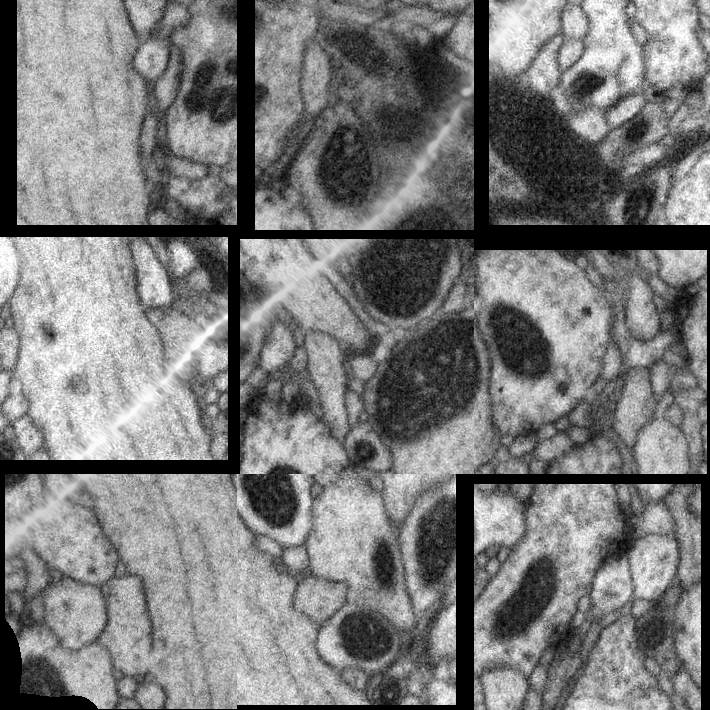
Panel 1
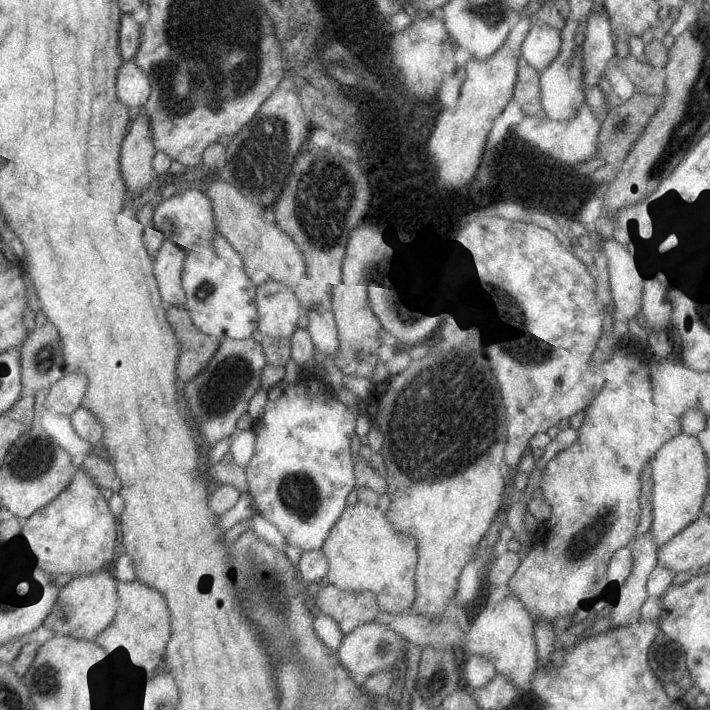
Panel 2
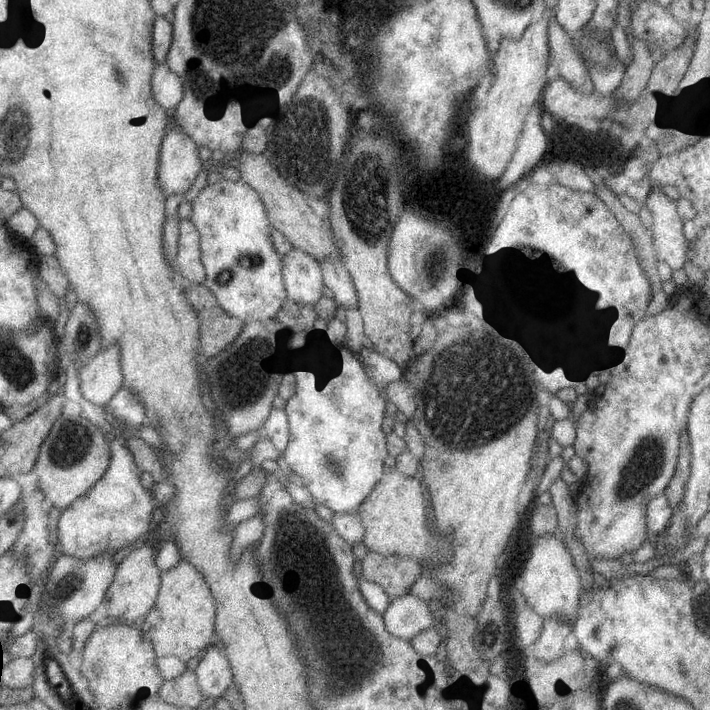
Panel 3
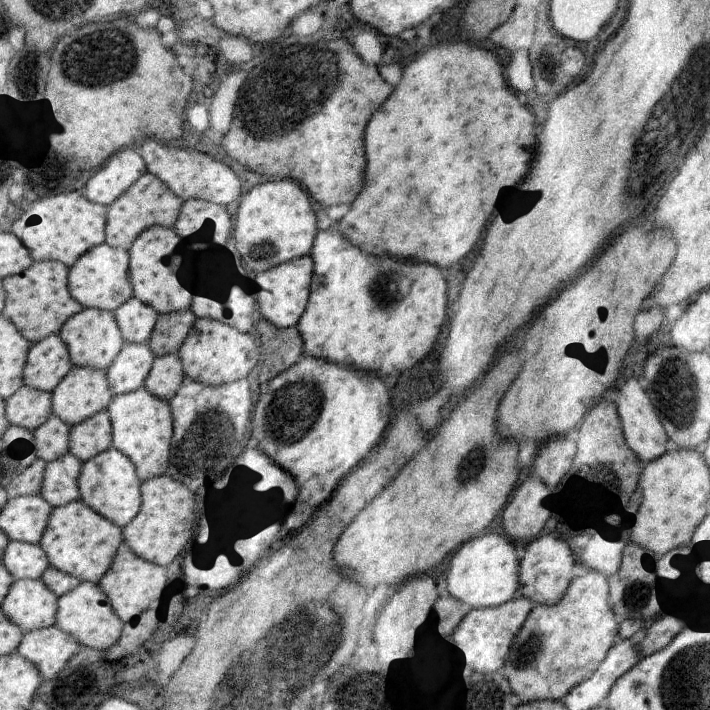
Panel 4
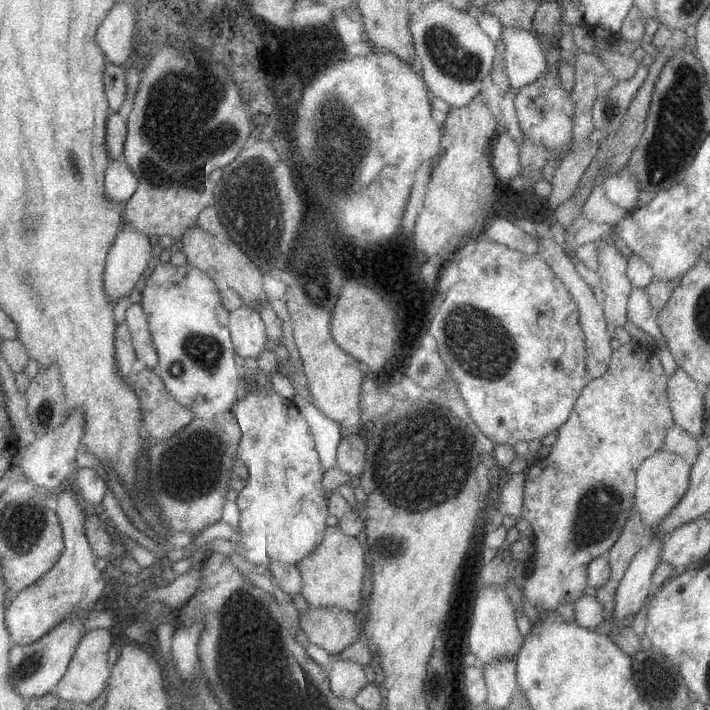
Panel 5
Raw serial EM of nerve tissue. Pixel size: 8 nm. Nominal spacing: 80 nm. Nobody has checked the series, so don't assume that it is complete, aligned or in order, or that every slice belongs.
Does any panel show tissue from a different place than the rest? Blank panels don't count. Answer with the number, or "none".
4

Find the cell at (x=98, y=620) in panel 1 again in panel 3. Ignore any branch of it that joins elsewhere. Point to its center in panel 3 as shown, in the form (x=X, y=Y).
(x=137, y=581)

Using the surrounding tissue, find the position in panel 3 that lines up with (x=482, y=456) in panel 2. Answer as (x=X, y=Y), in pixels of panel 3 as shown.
(x=515, y=416)

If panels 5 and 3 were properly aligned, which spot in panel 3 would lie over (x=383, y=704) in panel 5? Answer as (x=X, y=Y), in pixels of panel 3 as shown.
(x=439, y=643)

